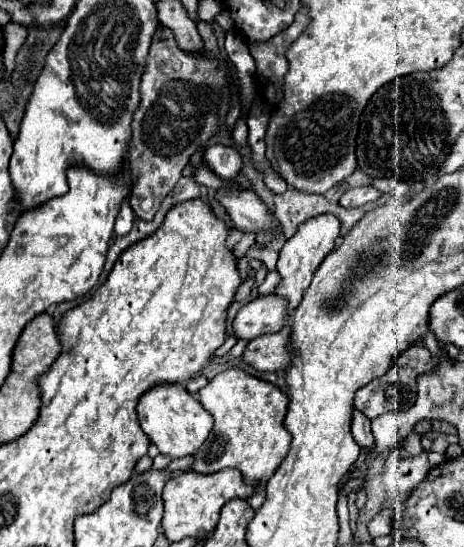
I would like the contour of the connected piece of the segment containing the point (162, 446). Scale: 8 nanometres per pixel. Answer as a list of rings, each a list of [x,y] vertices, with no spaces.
[[[157,385],[149,389],[139,399],[137,415],[145,435],[157,445],[161,455],[167,455],[171,459],[195,455],[213,431],[213,417],[193,395],[189,395],[183,385]]]

